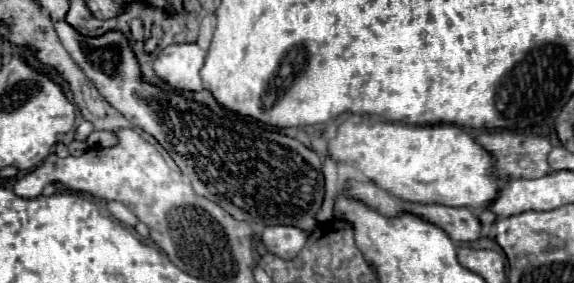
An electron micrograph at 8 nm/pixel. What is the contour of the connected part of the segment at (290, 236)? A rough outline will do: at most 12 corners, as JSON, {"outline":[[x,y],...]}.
{"outline":[[284,225],[266,227],[262,243],[280,259],[294,259],[308,235]]}

